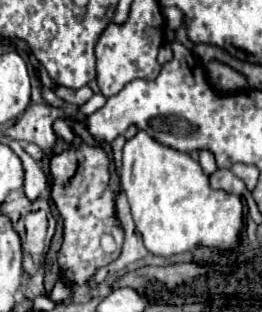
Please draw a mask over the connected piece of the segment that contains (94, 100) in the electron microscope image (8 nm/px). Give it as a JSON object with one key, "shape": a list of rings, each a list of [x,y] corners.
{"shape":[[[94,94],[84,105],[79,109],[82,114],[92,114],[106,103],[106,97],[102,94]]]}

